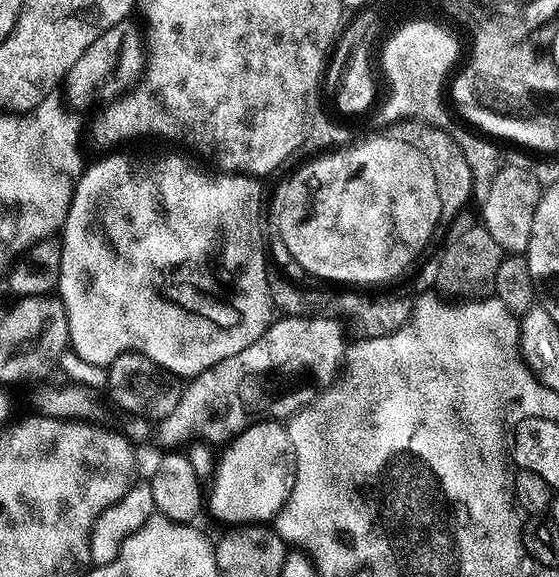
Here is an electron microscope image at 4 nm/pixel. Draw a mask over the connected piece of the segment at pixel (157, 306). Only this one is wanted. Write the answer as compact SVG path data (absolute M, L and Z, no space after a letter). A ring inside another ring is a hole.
M120 151L109 152L112 153L109 157L100 157L93 165L91 162L76 178L72 202L68 212L62 217L64 230L58 233L62 263L55 292L66 307L68 344L71 352L76 353L78 359L86 359L86 363L107 367L126 353L140 353L146 359L158 363L166 372L173 373L176 378L191 379L238 355L238 351L246 351L246 347L257 341L274 320L270 276L268 277L267 271L264 270L266 253L261 246L261 250L256 246L256 228L260 225L261 182L242 173L207 173L206 170L199 169L194 162L187 161L176 153L168 153L165 157L140 158L116 152Z

